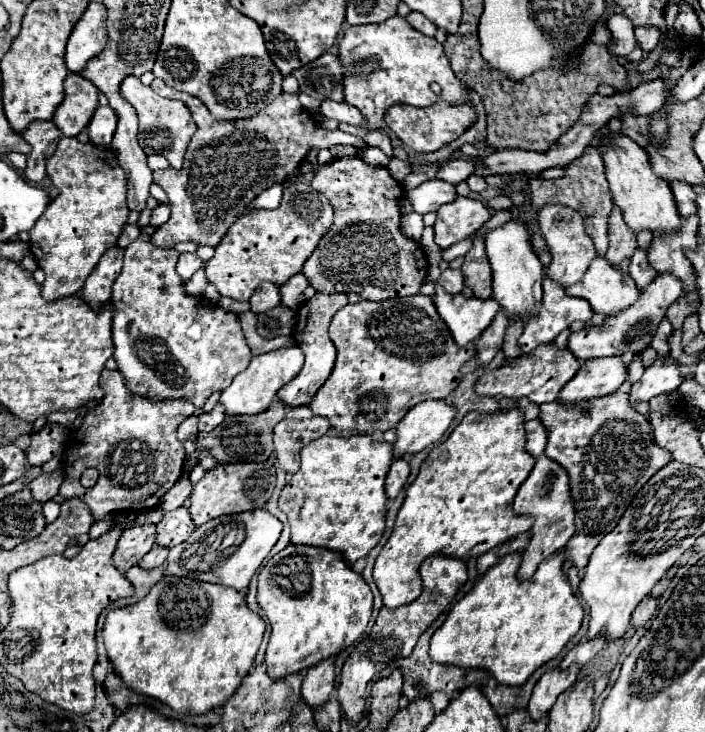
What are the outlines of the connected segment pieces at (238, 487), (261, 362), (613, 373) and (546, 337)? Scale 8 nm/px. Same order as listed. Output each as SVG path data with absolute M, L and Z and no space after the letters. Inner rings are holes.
M238 462L238 464L218 464L192 488L190 494L190 518L196 526L218 518L222 514L238 514L254 508L262 508L272 496L276 484L274 466L270 462Z
M298 346L280 348L274 352L254 356L250 366L244 372L240 372L234 378L234 382L220 394L220 404L224 406L226 416L244 416L244 414L252 416L264 412L276 398L276 392L302 370L302 364L304 364L304 354Z
M620 356L586 360L580 366L578 376L566 384L558 396L562 404L576 404L582 400L592 400L598 396L612 394L626 380L628 368Z
M548 276L544 278L542 288L542 308L538 308L538 316L524 326L524 334L518 340L522 352L532 352L536 346L550 344L572 322L588 322L592 316L592 308L586 300L568 296L564 288Z

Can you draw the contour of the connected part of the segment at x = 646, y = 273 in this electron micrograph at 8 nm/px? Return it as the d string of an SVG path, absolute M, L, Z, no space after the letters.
M638 248L634 252L634 256L630 258L628 270L630 270L630 276L634 278L634 282L636 282L638 288L646 288L646 284L650 284L654 280L654 276L656 276L656 270L648 264L648 258L646 256L648 256L646 250Z

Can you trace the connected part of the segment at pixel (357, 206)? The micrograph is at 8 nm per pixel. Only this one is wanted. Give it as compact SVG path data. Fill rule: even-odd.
M350 156L350 158L334 158L330 164L320 166L314 172L312 188L330 200L336 218L334 224L330 226L330 232L322 236L318 248L312 252L312 256L306 260L302 268L302 274L306 276L310 286L316 292L324 292L324 294L356 292L364 300L376 300L376 302L418 294L428 274L428 260L424 256L424 250L414 240L406 238L400 232L398 200L404 196L402 184L396 182L384 166L372 166L360 160L360 156Z

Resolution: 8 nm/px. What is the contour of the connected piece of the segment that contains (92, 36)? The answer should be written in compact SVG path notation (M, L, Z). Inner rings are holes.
M90 2L80 22L70 34L64 62L70 72L82 72L86 64L98 56L108 42L106 30L106 6Z

